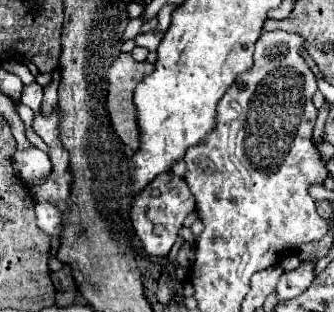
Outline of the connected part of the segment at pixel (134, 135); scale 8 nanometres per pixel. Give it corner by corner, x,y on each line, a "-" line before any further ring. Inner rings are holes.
120,54
110,66
106,96
108,116
118,138
132,150
138,148
138,126
134,124
132,90
146,74
152,72
152,68
154,66
150,62
136,62
130,54

